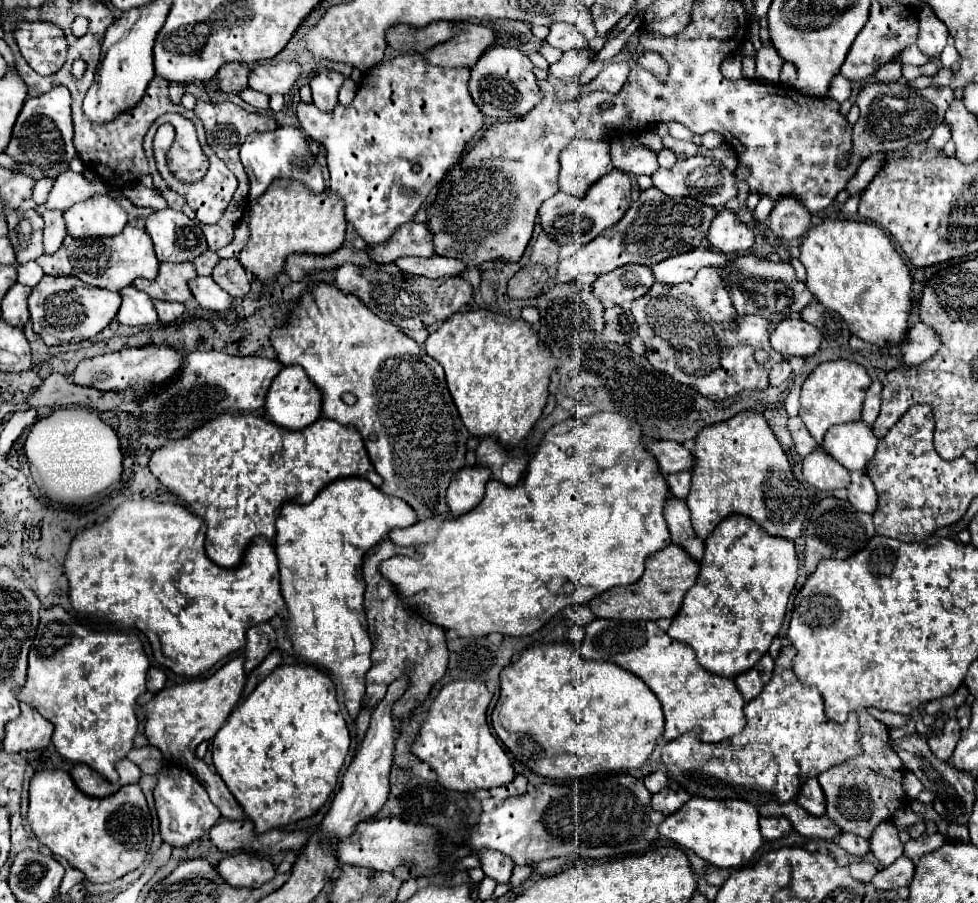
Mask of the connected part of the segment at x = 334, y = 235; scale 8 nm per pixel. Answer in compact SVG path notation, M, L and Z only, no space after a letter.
M274 181L260 199L248 205L244 217L250 225L250 241L238 259L248 273L252 273L268 287L272 287L276 275L282 273L288 255L330 255L344 243L346 219L342 199L330 191L312 195L304 185L296 181Z

